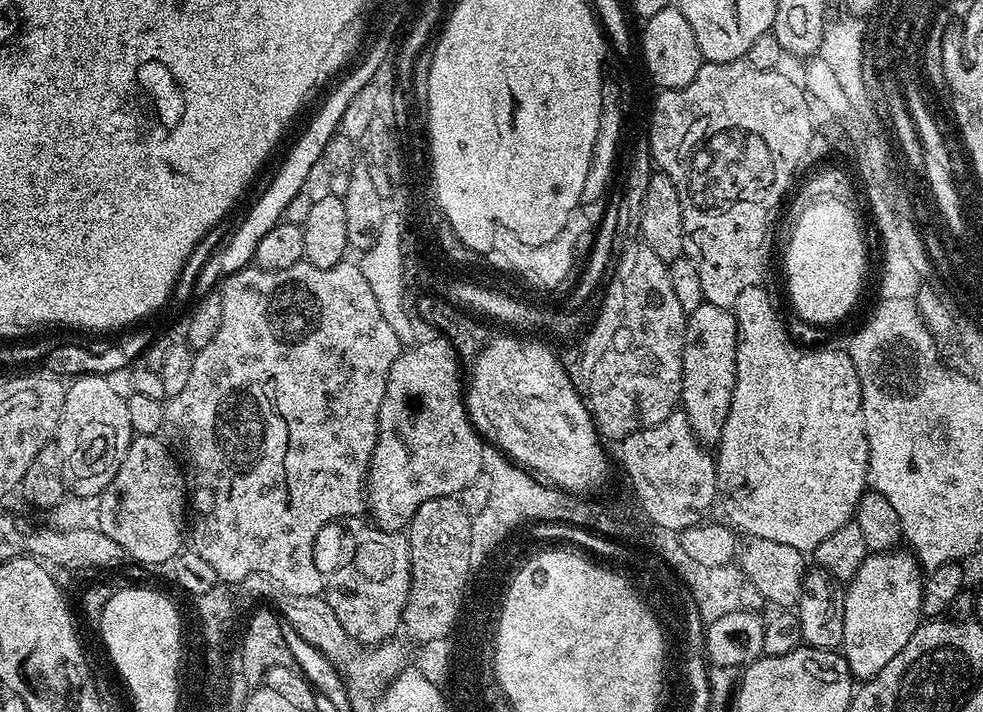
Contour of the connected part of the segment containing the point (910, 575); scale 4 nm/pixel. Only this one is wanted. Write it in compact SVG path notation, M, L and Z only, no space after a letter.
M909 551L871 553L845 589L844 636L841 649L853 677L865 680L894 658L922 622L922 569Z

